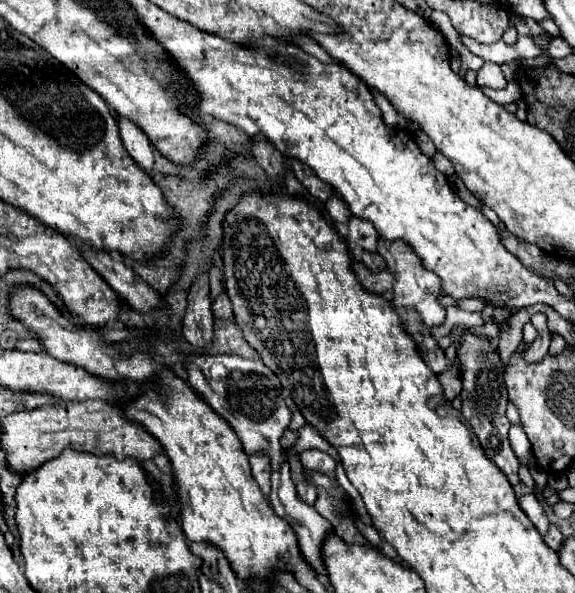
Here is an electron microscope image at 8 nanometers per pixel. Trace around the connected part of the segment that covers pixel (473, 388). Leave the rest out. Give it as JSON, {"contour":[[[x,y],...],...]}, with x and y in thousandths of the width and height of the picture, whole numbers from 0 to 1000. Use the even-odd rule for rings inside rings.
{"contour":[[[812,560],[809,577],[798,583],[795,604],[798,604],[798,614],[805,621],[805,631],[802,631],[802,637],[805,637],[802,698],[809,702],[812,715],[826,728],[826,735],[833,739],[843,769],[850,769],[850,776],[882,803],[889,820],[899,830],[906,830],[910,820],[906,820],[903,803],[899,803],[903,782],[899,782],[899,772],[892,769],[892,759],[889,759],[885,742],[882,742],[885,708],[878,705],[878,688],[882,688],[882,668],[878,668],[878,648],[875,648],[878,621],[871,614],[864,587],[850,573],[826,570],[819,560]],[[802,594],[805,594],[805,600],[802,600]]]}

